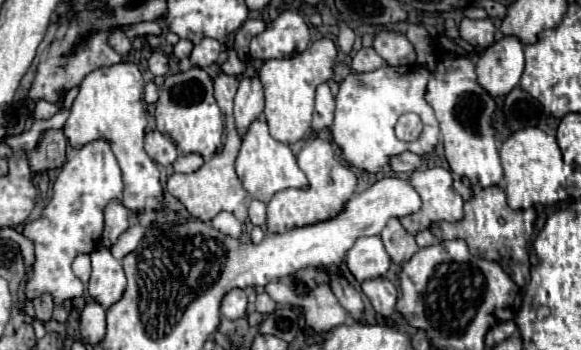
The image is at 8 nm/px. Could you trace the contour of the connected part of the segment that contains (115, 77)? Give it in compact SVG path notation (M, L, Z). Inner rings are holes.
M133 62L101 66L89 72L79 86L79 94L71 106L71 114L63 128L71 146L79 148L93 140L107 140L111 144L113 154L117 156L117 162L123 170L123 184L125 184L123 204L135 212L143 212L145 198L153 196L159 200L163 196L163 188L159 182L159 168L147 156L143 146L147 126L147 112L141 104L143 86L145 84L141 72Z

